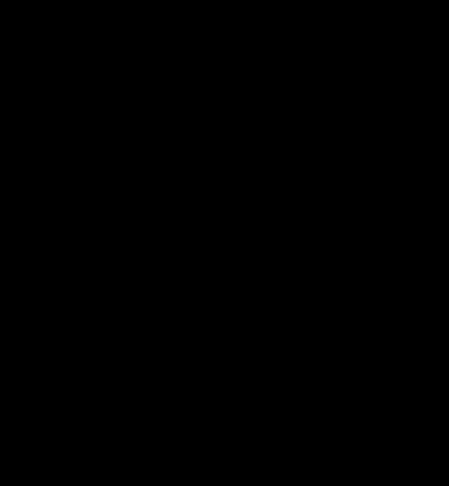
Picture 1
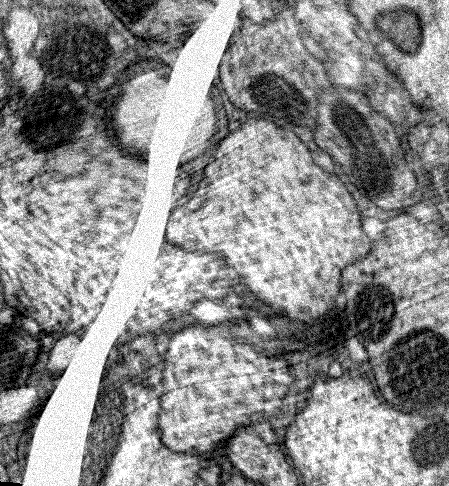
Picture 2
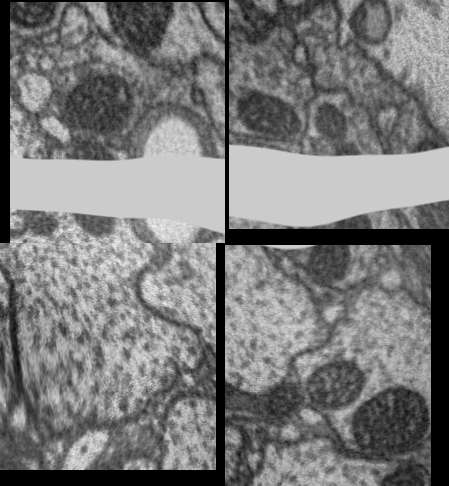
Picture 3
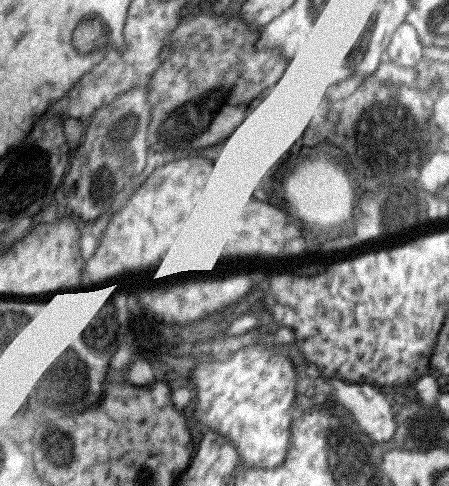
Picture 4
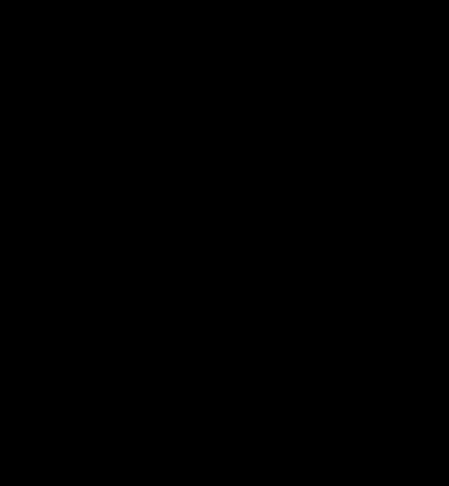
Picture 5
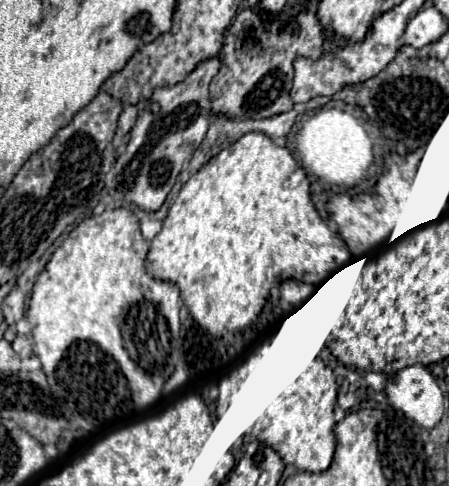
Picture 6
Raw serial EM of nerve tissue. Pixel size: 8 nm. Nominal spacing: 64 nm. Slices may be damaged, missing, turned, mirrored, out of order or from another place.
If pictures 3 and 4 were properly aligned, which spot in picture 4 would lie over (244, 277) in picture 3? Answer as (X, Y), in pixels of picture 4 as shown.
(160, 216)

